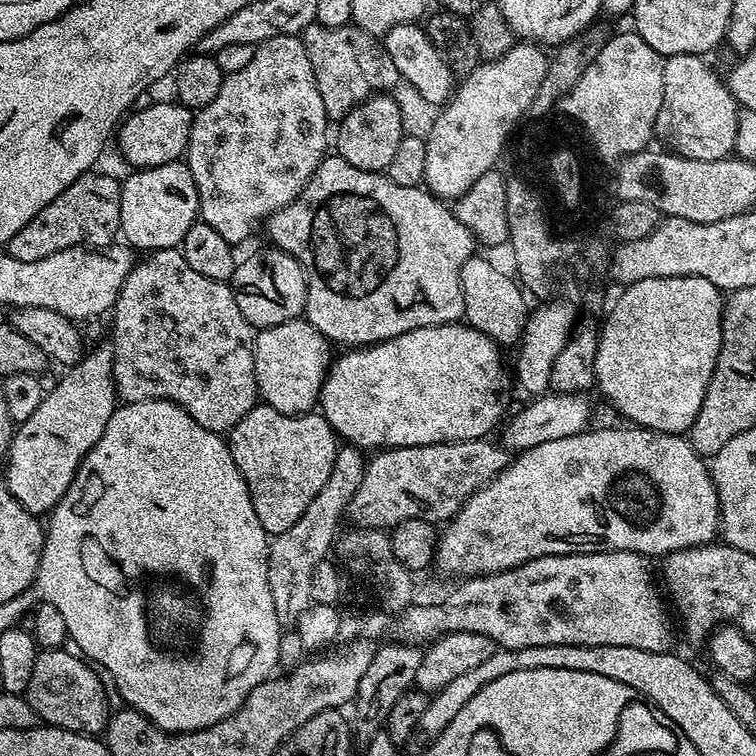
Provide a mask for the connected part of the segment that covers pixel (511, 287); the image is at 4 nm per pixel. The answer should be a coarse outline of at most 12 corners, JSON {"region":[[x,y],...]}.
{"region":[[480,254],[460,275],[464,320],[519,345],[525,289]]}

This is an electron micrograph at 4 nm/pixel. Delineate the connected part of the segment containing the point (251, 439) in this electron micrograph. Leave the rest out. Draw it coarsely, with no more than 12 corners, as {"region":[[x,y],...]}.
{"region":[[263,402],[227,433],[272,538],[326,485],[337,434]]}

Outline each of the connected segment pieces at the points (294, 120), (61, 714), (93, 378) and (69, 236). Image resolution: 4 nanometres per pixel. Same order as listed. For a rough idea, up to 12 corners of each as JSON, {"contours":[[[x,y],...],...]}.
{"contours":[[[300,36],[256,45],[192,121],[199,219],[230,245],[330,144]],[[37,651],[26,693],[45,725],[99,737],[101,673],[75,651]],[[110,340],[15,429],[8,488],[37,518],[118,407]],[[85,172],[10,238],[38,262],[107,249],[120,232],[119,179]]]}

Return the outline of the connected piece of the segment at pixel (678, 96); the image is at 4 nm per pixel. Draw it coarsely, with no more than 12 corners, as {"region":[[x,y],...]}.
{"region":[[704,56],[665,59],[654,136],[691,160],[736,147],[741,109]]}

